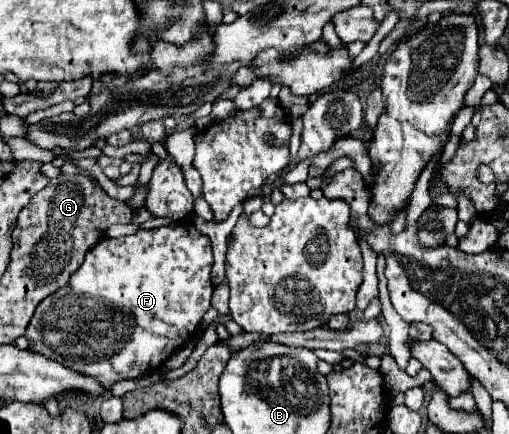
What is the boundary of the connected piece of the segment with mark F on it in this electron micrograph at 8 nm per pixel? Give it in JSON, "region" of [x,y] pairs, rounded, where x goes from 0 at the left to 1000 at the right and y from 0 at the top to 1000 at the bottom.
{"region":[[[375,514],[344,523],[308,523],[297,532],[269,532],[246,546],[206,546],[163,611],[139,634],[136,657],[96,680],[69,712],[53,749],[57,804],[73,809],[120,841],[187,869],[206,896],[238,873],[265,873],[273,864],[308,855],[363,786],[371,786],[407,707],[415,703],[418,583],[411,546],[395,541]]]}

